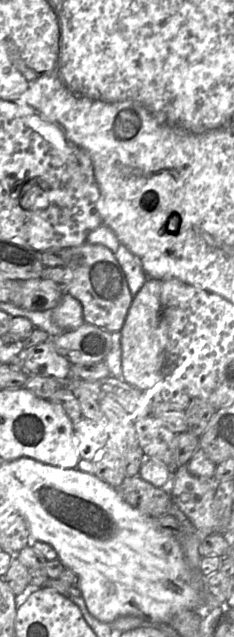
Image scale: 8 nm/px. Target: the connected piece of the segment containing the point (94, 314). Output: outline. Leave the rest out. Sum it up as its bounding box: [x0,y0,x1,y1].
[65,242,133,333]

